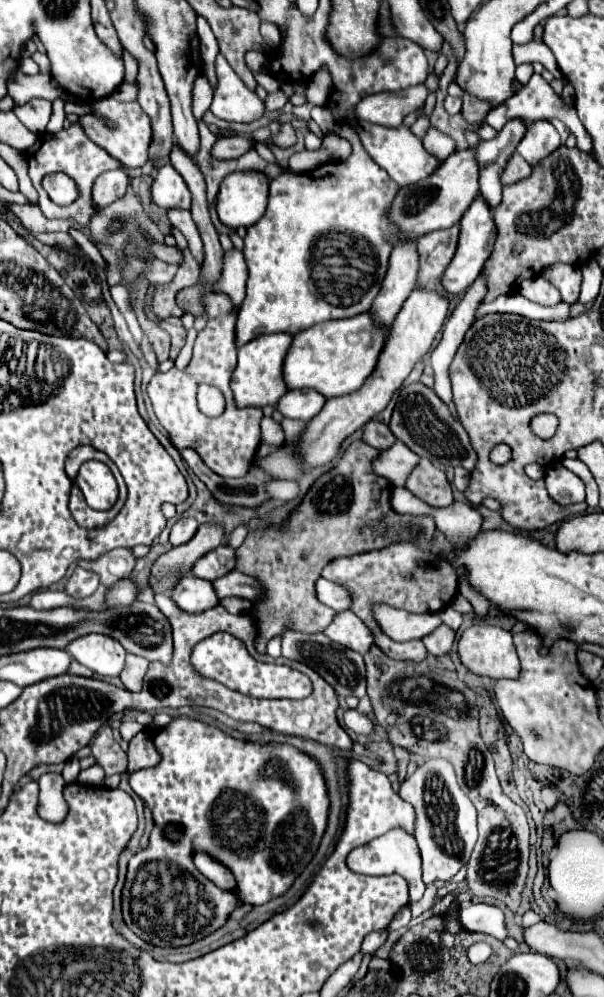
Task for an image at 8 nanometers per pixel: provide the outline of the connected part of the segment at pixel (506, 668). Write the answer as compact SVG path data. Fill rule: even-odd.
M471 626L463 632L459 640L459 658L461 664L477 676L489 676L493 680L513 678L519 674L519 658L513 646L511 632L497 626Z

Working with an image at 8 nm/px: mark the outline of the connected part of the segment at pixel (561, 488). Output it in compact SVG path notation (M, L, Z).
M561 462L547 466L545 470L545 484L551 498L557 504L575 504L585 500L585 484L579 476L563 468Z

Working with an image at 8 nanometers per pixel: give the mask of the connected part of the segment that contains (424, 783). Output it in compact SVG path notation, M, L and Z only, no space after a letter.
M427 758L425 764L401 784L399 796L415 806L415 840L423 858L423 882L447 882L467 864L477 840L477 810L459 788L455 770L445 758Z

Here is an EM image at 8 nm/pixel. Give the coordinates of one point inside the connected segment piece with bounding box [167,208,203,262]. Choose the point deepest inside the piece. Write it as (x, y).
(179, 217)

